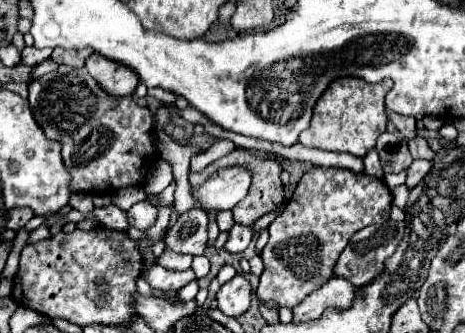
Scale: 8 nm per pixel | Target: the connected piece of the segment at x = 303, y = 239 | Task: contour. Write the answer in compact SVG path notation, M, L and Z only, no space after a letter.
M311 168L295 188L293 198L287 202L283 212L271 222L269 242L261 252L265 272L259 278L257 298L261 302L275 302L279 306L293 308L311 292L321 288L333 276L333 264L337 256L343 252L345 244L349 244L351 236L369 224L383 224L389 220L391 212L391 192L383 184L367 174L355 174L345 168Z

